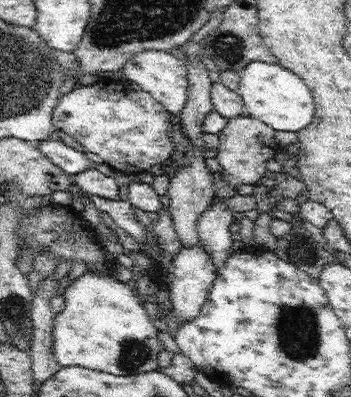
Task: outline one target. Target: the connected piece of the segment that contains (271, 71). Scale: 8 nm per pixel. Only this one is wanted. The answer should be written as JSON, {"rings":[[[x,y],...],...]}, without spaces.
{"rings":[[[254,60],[245,66],[237,93],[244,99],[248,115],[268,124],[274,130],[298,132],[304,130],[315,115],[312,91],[295,72],[278,63]]]}

